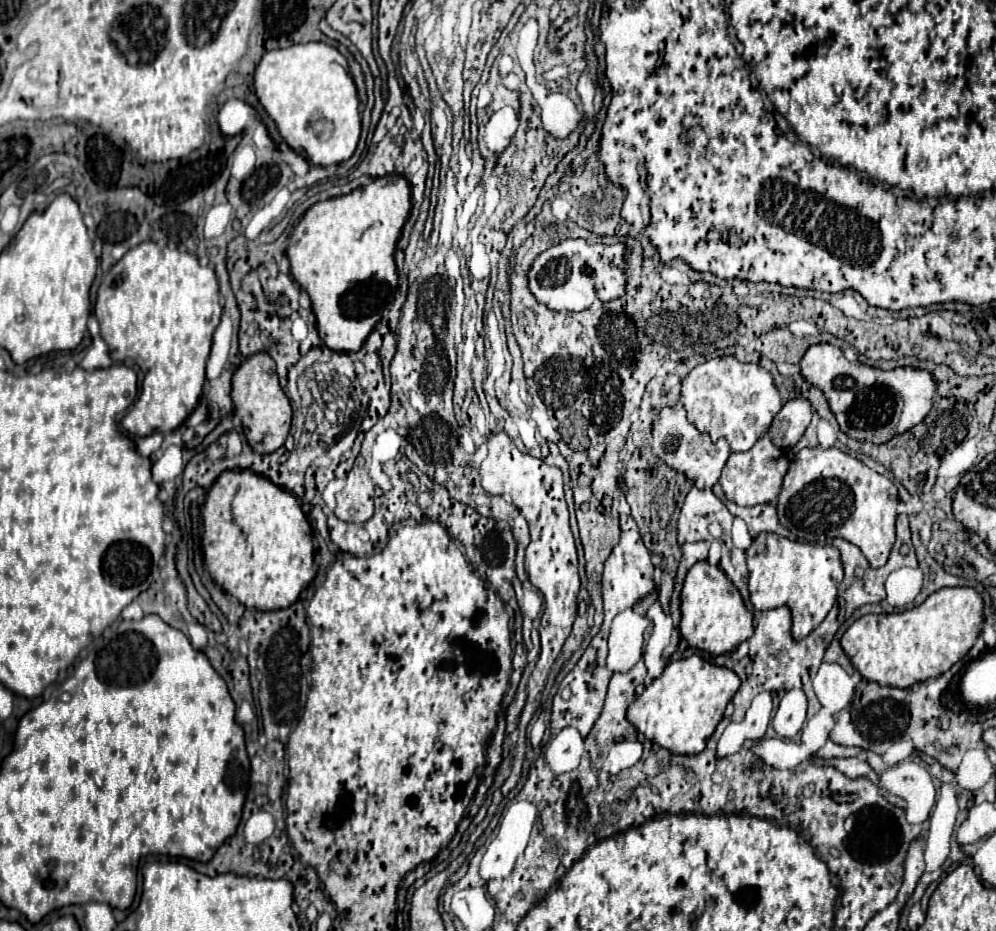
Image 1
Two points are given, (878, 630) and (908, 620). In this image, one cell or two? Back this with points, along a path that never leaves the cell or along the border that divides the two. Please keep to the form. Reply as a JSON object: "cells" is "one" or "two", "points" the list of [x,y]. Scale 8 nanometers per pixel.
{"cells":"one","points":[[893,621]]}

